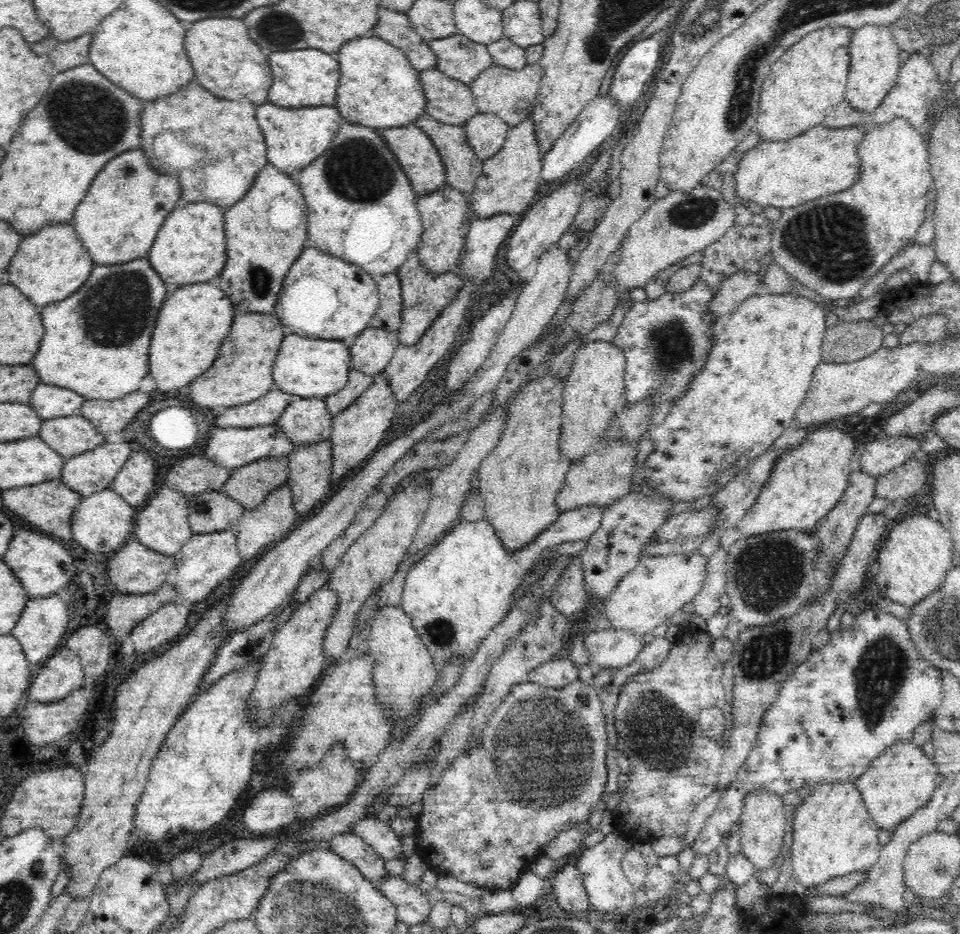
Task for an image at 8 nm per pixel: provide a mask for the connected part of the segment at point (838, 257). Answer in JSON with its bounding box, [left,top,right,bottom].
[771,118,932,301]

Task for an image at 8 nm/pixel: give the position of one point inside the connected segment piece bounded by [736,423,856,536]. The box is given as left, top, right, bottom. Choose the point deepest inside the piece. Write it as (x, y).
(806, 482)

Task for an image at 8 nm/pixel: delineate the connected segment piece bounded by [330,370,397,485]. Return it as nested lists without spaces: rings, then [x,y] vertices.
[[[384,372],[372,376],[372,386],[368,386],[366,392],[356,398],[346,410],[340,414],[333,415],[331,443],[332,443],[332,466],[331,484],[342,483],[346,474],[352,472],[352,468],[362,466],[366,460],[382,446],[384,434],[390,428],[390,422],[394,418],[394,410],[397,407],[396,397],[388,384],[387,376]]]

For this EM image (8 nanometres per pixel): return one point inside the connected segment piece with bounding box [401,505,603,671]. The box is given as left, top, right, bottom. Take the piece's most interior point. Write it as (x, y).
(466, 585)

